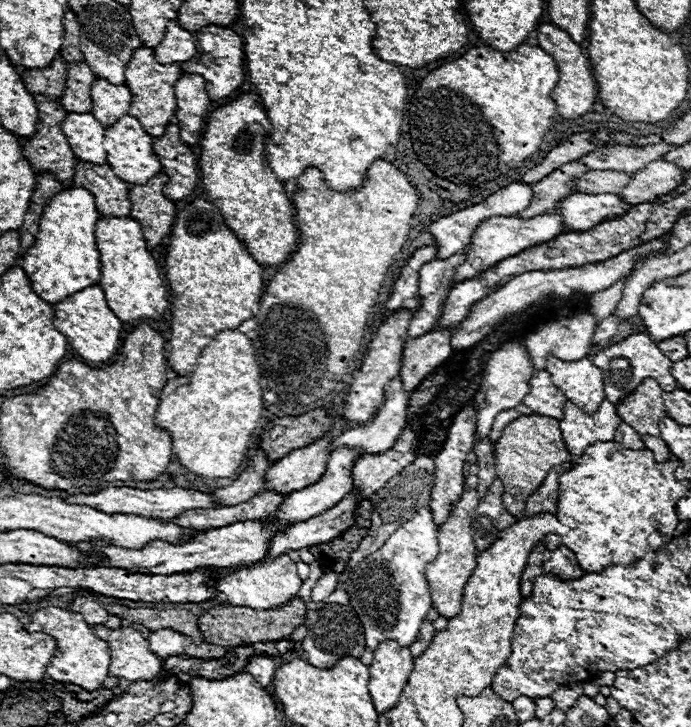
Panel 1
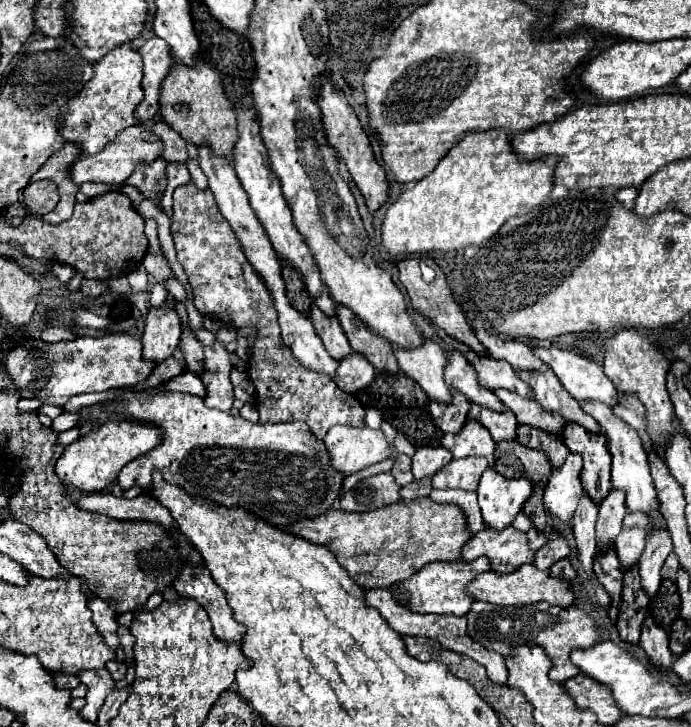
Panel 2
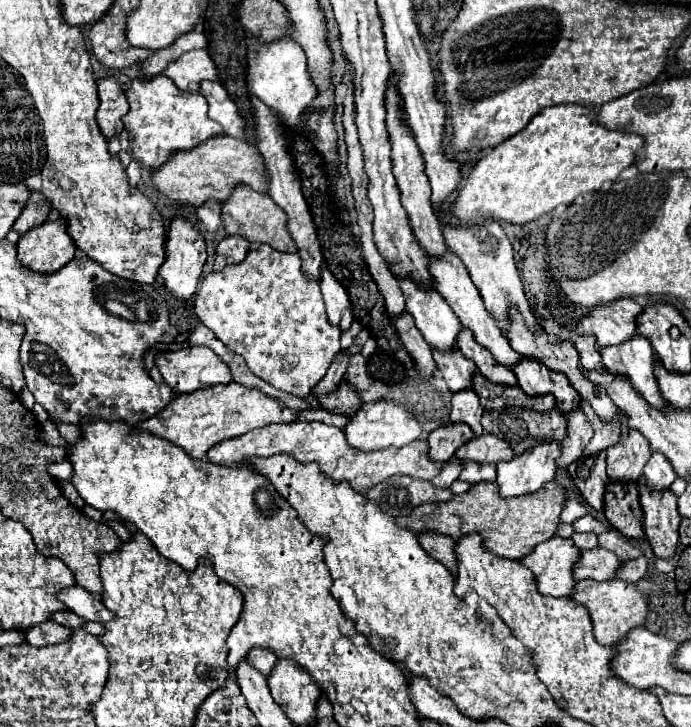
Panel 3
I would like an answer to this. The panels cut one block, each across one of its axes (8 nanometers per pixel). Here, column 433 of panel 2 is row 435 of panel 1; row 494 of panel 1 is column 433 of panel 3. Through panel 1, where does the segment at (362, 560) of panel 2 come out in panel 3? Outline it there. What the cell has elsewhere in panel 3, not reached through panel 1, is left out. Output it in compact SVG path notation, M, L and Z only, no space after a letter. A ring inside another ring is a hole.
M554 480L544 484L536 494L526 494L518 498L500 498L496 482L478 482L468 492L452 496L448 502L422 504L414 508L412 514L396 518L396 522L414 534L422 530L438 530L442 534L450 534L454 540L460 540L464 534L470 532L480 532L484 536L484 546L492 554L510 560L522 560L536 548L536 544L550 540L556 534L560 524L560 510L564 508L564 498L566 488L556 484Z

